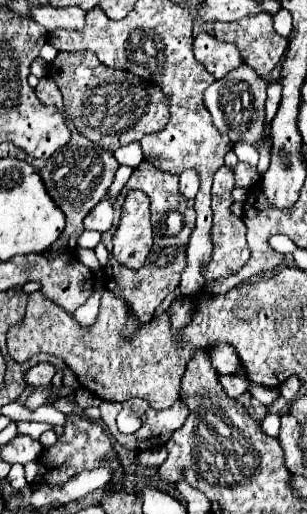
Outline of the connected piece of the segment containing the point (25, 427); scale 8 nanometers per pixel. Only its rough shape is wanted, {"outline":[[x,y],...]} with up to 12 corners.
{"outline":[[17,422],[21,434],[39,441],[45,431],[53,429],[49,423]]}

